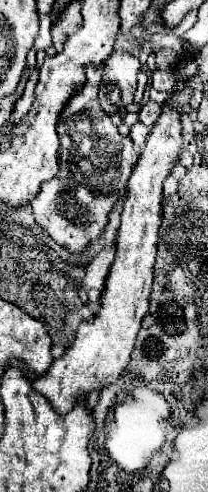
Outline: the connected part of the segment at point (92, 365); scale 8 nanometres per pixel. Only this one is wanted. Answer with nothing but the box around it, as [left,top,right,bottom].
[33,90,191,414]

